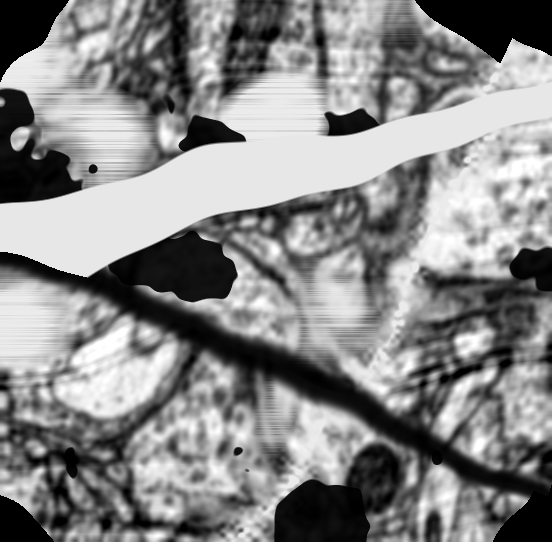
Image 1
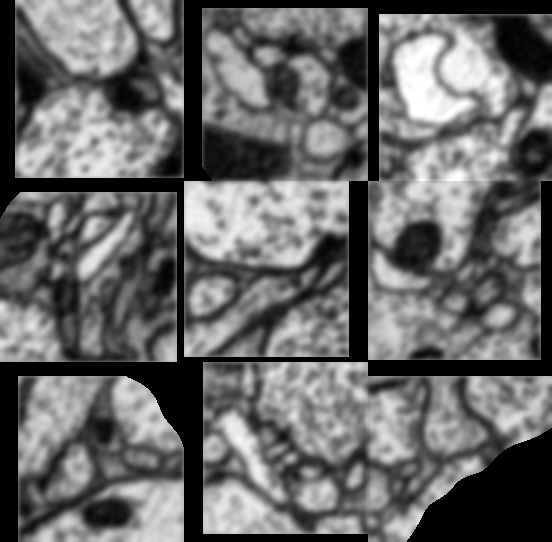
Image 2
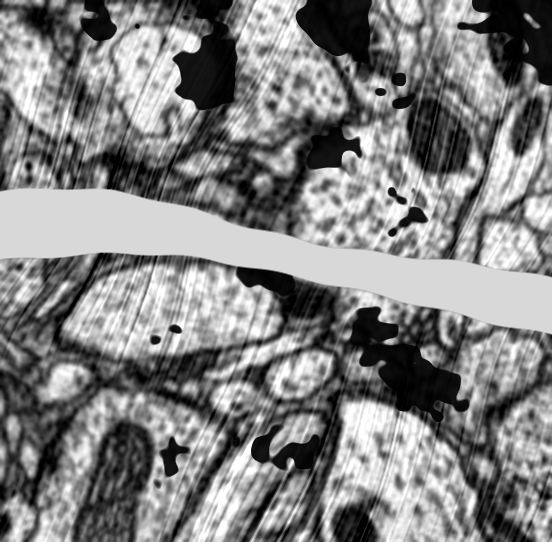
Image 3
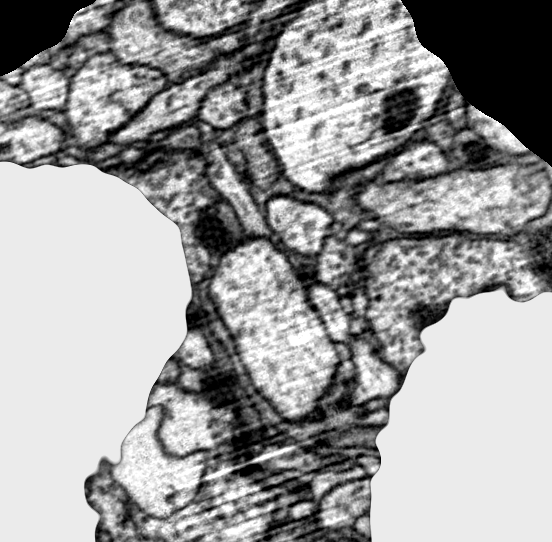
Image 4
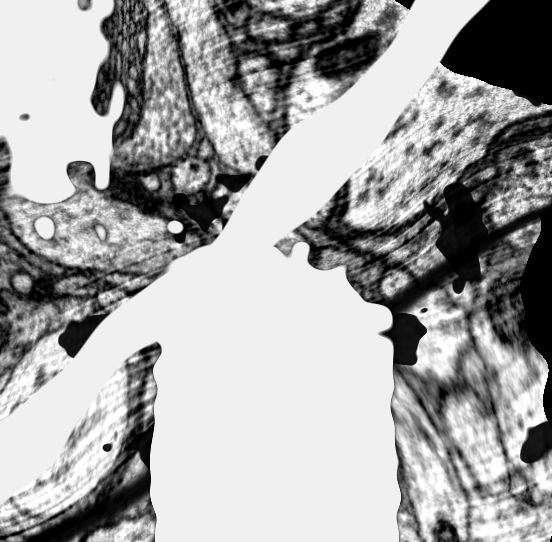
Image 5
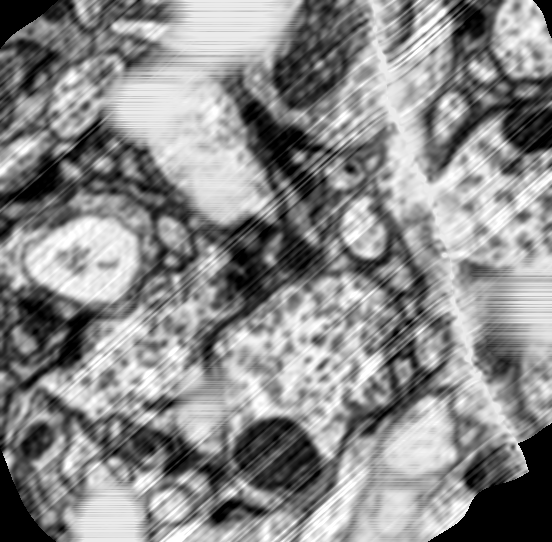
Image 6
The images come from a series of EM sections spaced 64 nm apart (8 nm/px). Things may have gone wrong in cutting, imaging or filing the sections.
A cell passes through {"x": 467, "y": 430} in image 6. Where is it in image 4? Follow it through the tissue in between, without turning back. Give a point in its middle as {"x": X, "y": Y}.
{"x": 97, "y": 43}

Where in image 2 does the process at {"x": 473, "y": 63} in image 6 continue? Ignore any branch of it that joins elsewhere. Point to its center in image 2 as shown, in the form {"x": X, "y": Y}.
{"x": 135, "y": 457}

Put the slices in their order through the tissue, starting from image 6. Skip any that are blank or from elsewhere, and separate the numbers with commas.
6, 5, 3, 1, 4, 2

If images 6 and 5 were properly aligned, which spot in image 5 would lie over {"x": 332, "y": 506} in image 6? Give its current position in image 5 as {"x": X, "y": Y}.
{"x": 431, "y": 488}

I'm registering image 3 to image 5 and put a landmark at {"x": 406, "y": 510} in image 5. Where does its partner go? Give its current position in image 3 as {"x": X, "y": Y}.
{"x": 494, "y": 119}

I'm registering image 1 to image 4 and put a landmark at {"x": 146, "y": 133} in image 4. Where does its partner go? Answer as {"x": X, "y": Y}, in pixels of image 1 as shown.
{"x": 434, "y": 425}

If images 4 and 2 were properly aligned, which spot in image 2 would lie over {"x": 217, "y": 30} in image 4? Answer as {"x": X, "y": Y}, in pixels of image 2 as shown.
{"x": 277, "y": 332}

